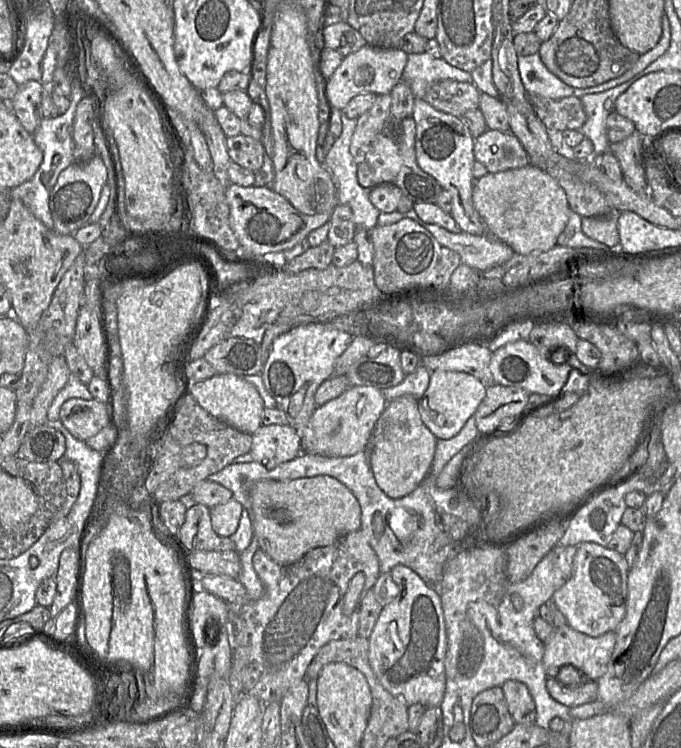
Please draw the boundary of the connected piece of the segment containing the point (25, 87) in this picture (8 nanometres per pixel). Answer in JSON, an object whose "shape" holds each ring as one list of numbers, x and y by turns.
{"shape":[[30,80,19,85,17,93,9,102,21,125,31,135,35,133,42,120,42,92,42,84,38,81]]}

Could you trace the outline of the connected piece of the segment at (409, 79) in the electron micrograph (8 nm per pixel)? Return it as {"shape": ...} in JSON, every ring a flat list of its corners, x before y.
{"shape":[[427,52,408,55,401,80,410,86,415,99,424,99,429,86,445,79,473,83,471,72,450,65,443,58,434,58]]}

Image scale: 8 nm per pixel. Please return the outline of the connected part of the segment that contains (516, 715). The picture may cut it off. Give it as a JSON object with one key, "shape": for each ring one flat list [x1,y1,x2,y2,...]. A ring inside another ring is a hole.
{"shape":[[509,680,501,686,505,701,516,724,533,724,536,706,527,686,519,681]]}

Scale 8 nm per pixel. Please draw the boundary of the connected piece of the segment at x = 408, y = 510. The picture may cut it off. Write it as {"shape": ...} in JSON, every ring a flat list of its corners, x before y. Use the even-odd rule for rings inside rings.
{"shape":[[472,415,460,432,451,439,437,440,434,459,430,471,424,481,410,494,400,498,388,497,377,485,369,464,370,440,367,448,355,455,347,457,326,457,319,454,300,453,293,460,281,463,274,468,268,476,259,478,261,480,290,481,299,478,310,478,314,476,327,475,343,483,357,498,361,507,360,530,367,537,371,547,374,549,380,564,381,573,391,572,399,564,409,567,417,573,422,580,431,587,439,587,444,568,449,560,461,552,459,543,467,529,477,520,477,508,465,495,458,493,453,488,441,489,436,485,436,477,444,466,465,446,470,445,471,440,478,433,475,416]]}

